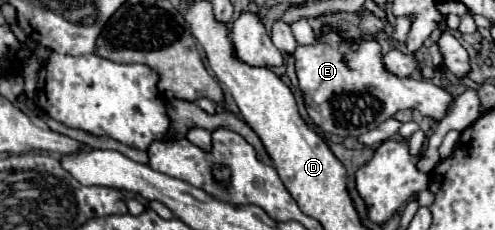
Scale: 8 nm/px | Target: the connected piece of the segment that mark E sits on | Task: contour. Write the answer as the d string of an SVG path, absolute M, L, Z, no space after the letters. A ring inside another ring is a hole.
M325 29L323 37L317 39L315 45L299 45L293 53L295 57L295 67L297 67L297 77L299 77L299 87L303 91L303 101L305 109L311 117L311 121L325 133L339 135L339 137L359 137L361 133L367 133L369 129L375 129L381 125L385 119L389 119L393 113L399 109L417 109L421 111L423 117L429 117L433 121L441 121L453 103L453 95L449 95L445 89L433 85L431 81L421 81L421 79L399 79L393 77L391 73L385 73L383 67L383 55L381 47L377 41L365 41L365 43L349 43L343 41L339 31L335 29Z

